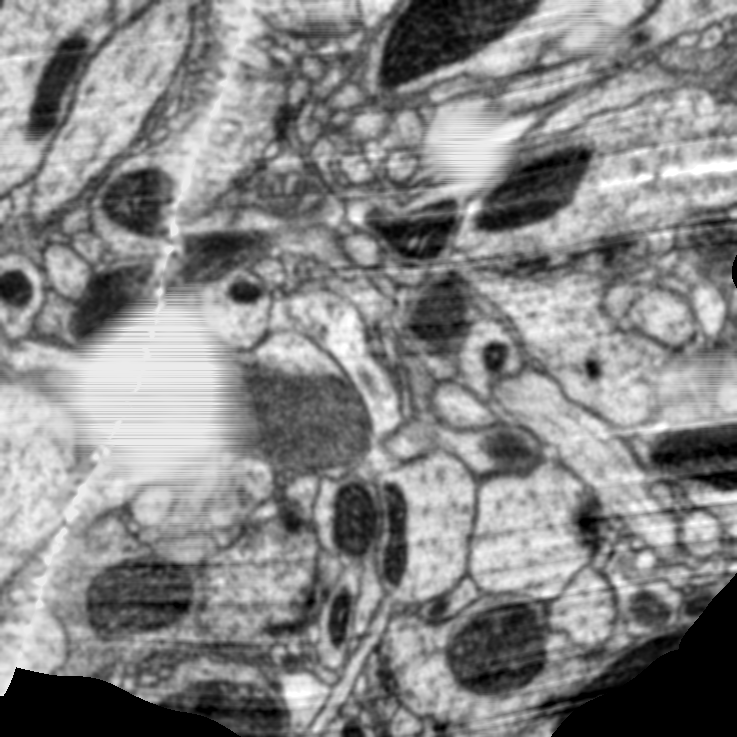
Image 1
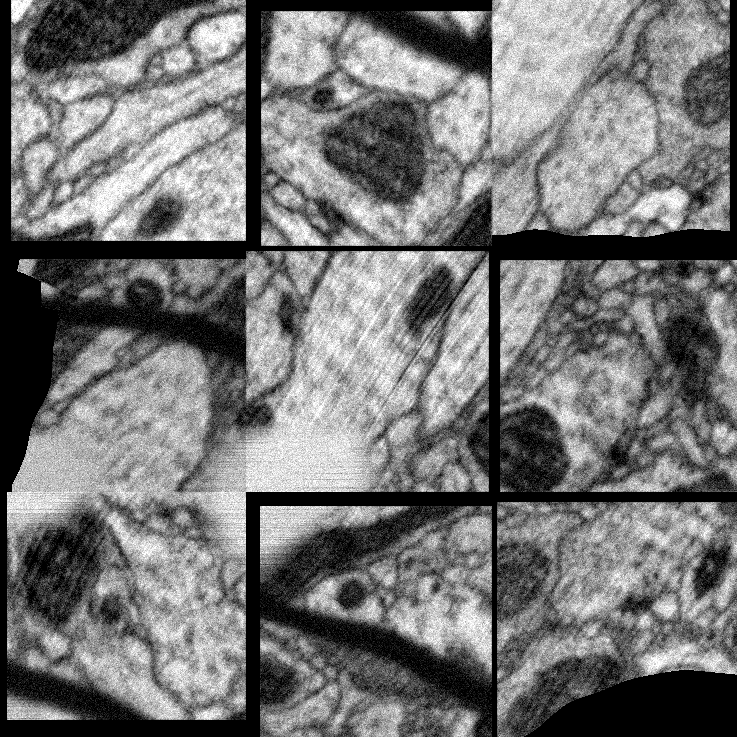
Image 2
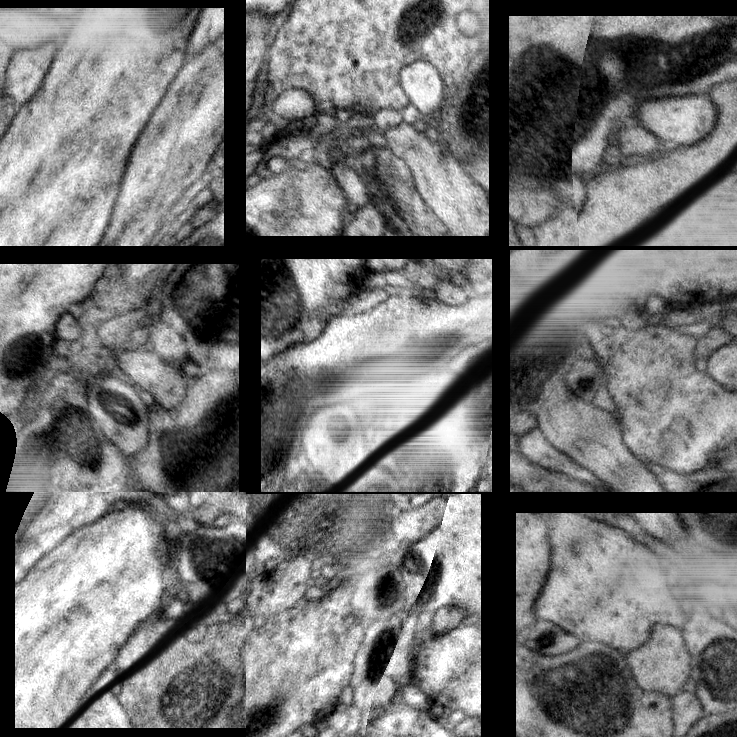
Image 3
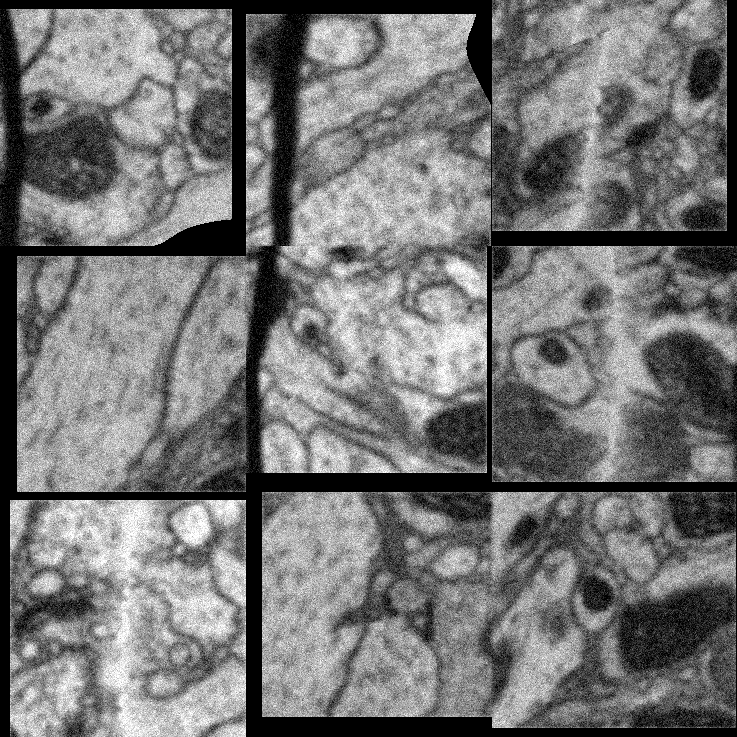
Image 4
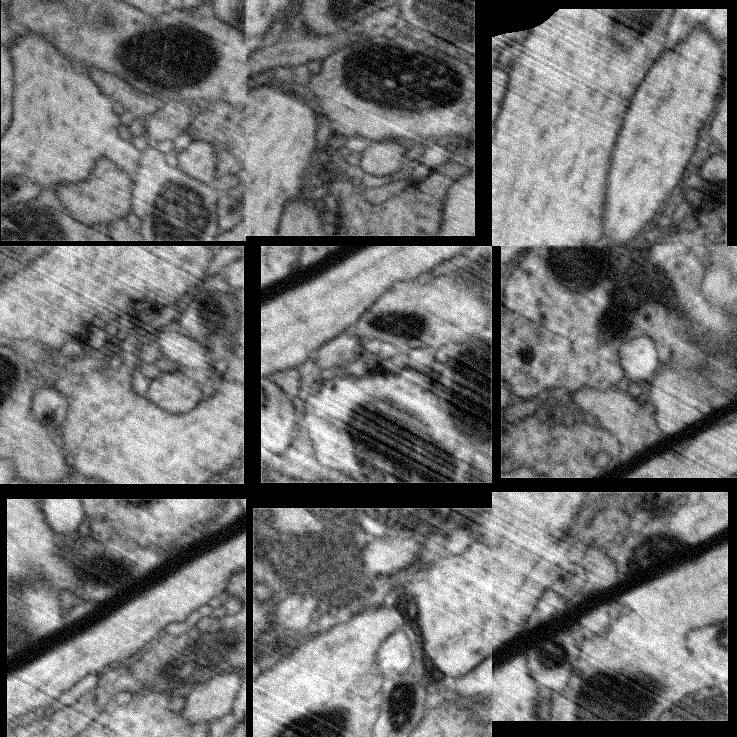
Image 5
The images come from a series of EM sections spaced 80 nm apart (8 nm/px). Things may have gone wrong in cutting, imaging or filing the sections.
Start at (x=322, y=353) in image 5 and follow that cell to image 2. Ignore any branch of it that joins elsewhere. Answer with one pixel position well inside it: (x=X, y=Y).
(x=476, y=532)

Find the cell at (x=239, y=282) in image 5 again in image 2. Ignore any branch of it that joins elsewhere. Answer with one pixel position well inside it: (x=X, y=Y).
(x=235, y=202)

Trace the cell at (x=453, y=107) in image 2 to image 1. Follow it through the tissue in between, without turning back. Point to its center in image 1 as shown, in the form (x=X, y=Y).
(x=585, y=608)

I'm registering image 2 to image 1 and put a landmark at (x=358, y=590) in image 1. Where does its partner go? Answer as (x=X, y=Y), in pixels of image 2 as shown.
(x=729, y=557)

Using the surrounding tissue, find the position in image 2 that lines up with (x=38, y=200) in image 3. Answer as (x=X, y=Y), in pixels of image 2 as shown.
(x=380, y=328)

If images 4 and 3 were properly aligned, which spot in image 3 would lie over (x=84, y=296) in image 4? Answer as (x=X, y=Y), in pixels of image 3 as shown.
(x=61, y=82)

